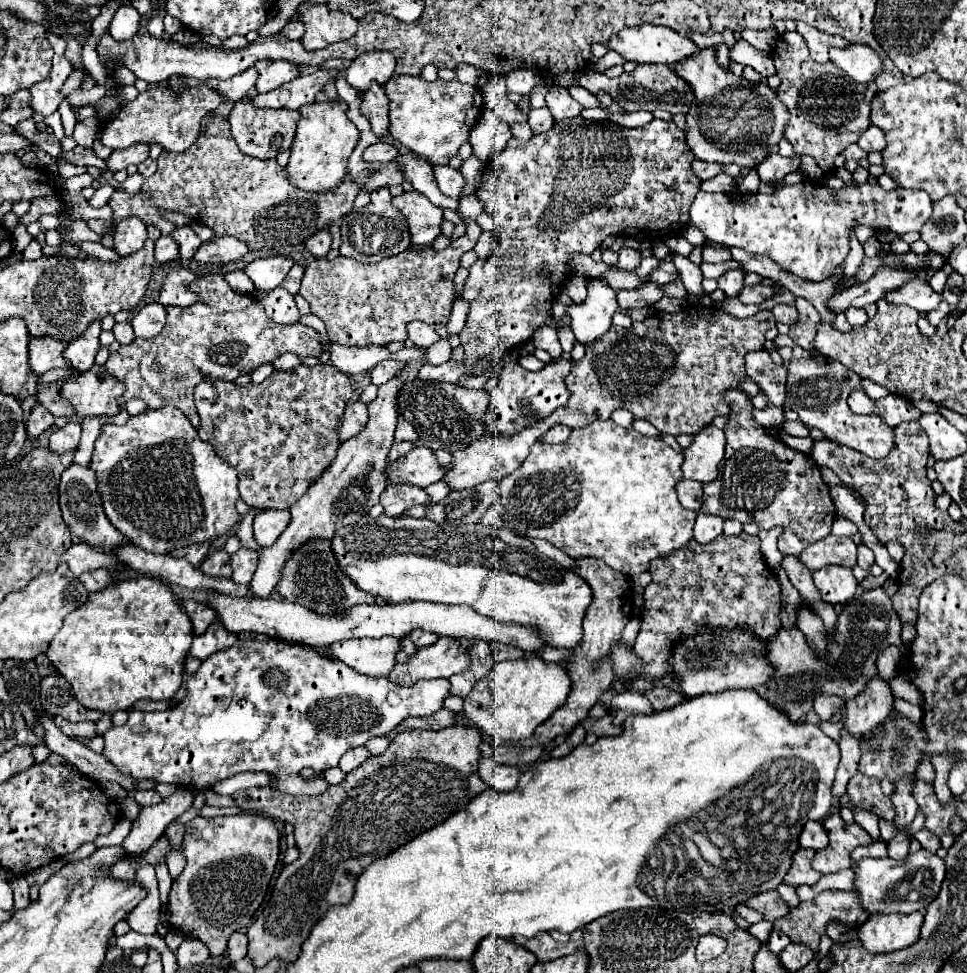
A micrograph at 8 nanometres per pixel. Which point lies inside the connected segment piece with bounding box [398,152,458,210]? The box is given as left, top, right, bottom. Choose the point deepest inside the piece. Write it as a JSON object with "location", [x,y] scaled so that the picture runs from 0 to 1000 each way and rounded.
{"location":[431,175]}

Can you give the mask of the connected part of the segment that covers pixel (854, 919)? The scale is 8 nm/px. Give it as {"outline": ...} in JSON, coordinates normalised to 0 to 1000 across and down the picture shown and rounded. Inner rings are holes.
{"outline":[[[856,915],[846,919],[842,925],[829,927],[825,933],[819,933],[811,943],[800,948],[800,954],[807,958],[813,958],[817,962],[819,968],[823,970],[834,970],[838,972],[842,978],[846,978],[846,970],[848,970],[848,962],[854,958],[854,952],[860,946],[869,946],[871,950],[875,950],[877,954],[889,954],[896,946],[898,946],[898,937],[891,933],[891,929],[887,929],[887,917],[869,917],[869,915]]]}

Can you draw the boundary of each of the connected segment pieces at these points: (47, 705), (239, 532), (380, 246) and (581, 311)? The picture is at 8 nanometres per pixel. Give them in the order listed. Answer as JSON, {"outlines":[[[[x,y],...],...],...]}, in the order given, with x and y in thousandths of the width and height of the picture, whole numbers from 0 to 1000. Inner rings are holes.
{"outlines":[[[[52,693],[41,701],[43,728],[54,736],[64,736],[70,742],[101,742],[105,732],[89,730],[81,724],[74,705],[62,693]]],[[[263,524],[254,526],[254,528],[250,530],[246,543],[244,543],[244,551],[250,555],[250,561],[254,561],[254,563],[259,563],[259,565],[267,565],[265,557],[261,555],[261,534],[263,534],[263,530],[265,530]]],[[[391,193],[385,197],[385,206],[378,214],[356,222],[356,230],[352,234],[354,238],[352,263],[366,265],[370,269],[393,269],[424,255],[424,236],[420,224],[403,210],[403,203],[405,201],[401,193]]],[[[608,286],[606,308],[596,314],[583,314],[574,310],[571,325],[576,329],[582,323],[587,323],[592,327],[596,349],[600,349],[602,354],[610,354],[633,335],[631,329],[637,319],[637,298],[625,286]]]]}

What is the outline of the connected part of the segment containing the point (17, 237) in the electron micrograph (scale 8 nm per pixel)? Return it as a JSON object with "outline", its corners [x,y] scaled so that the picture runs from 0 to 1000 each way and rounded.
{"outline":[[[27,232],[14,236],[14,257],[17,259],[23,259],[31,251],[31,247],[33,247],[33,243],[27,238]]]}

